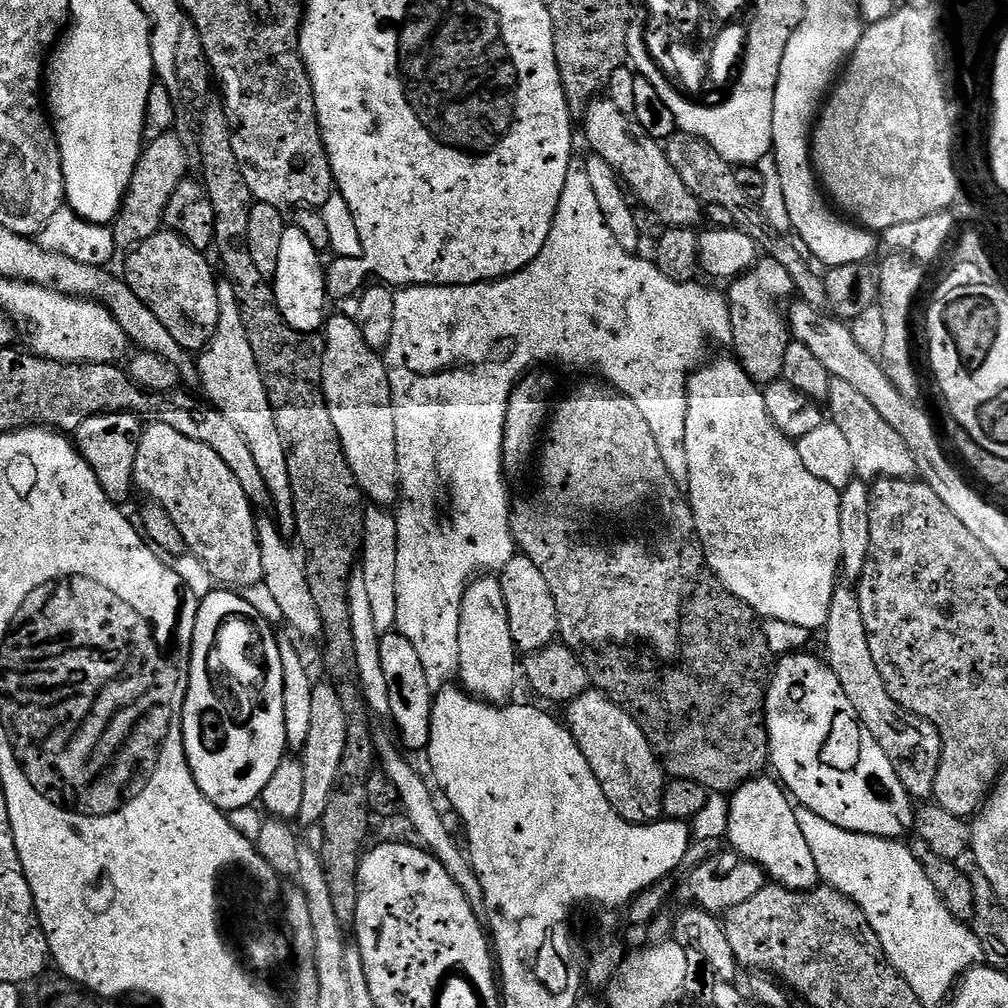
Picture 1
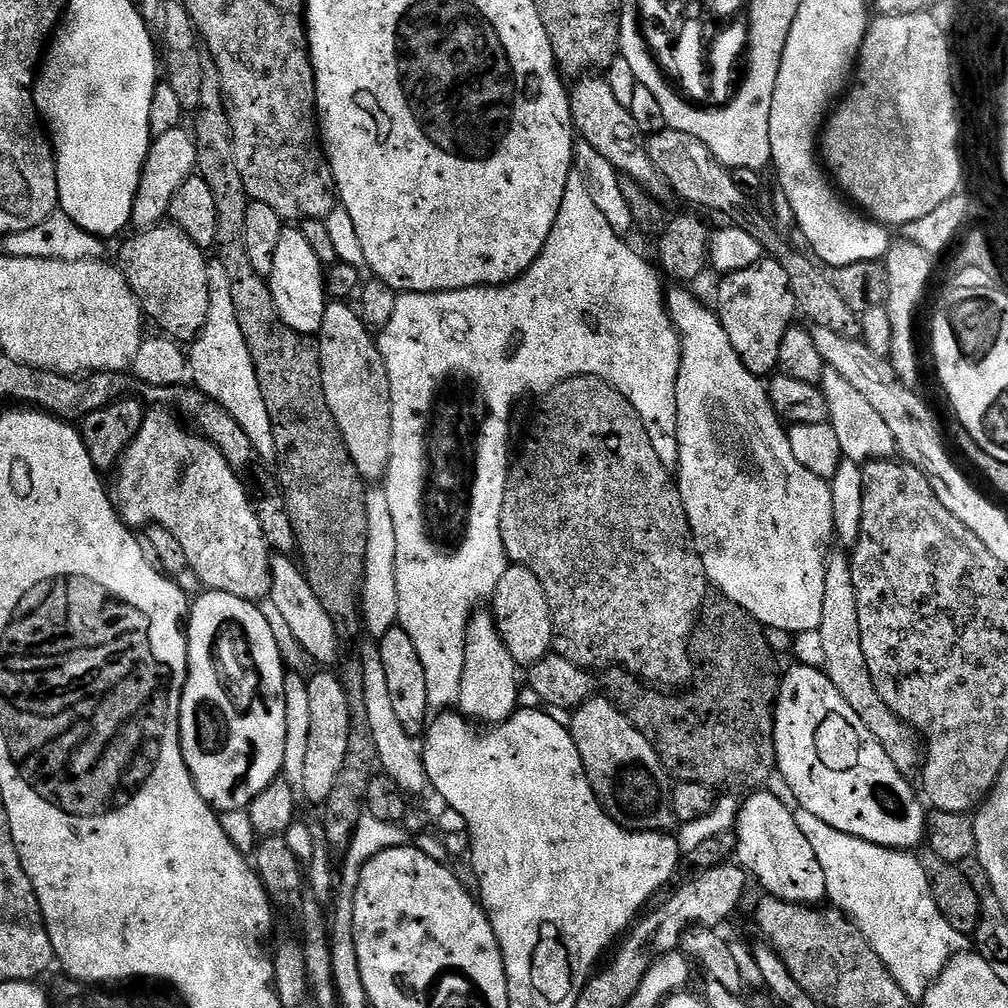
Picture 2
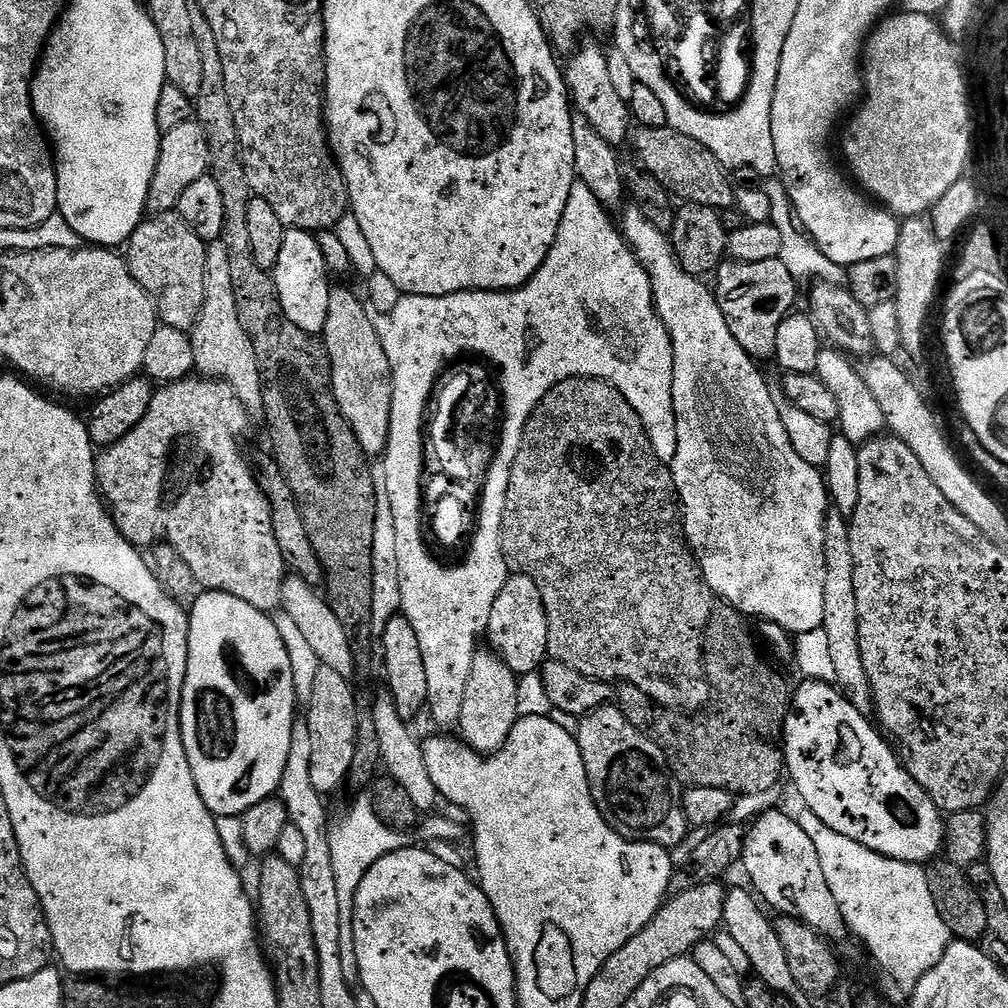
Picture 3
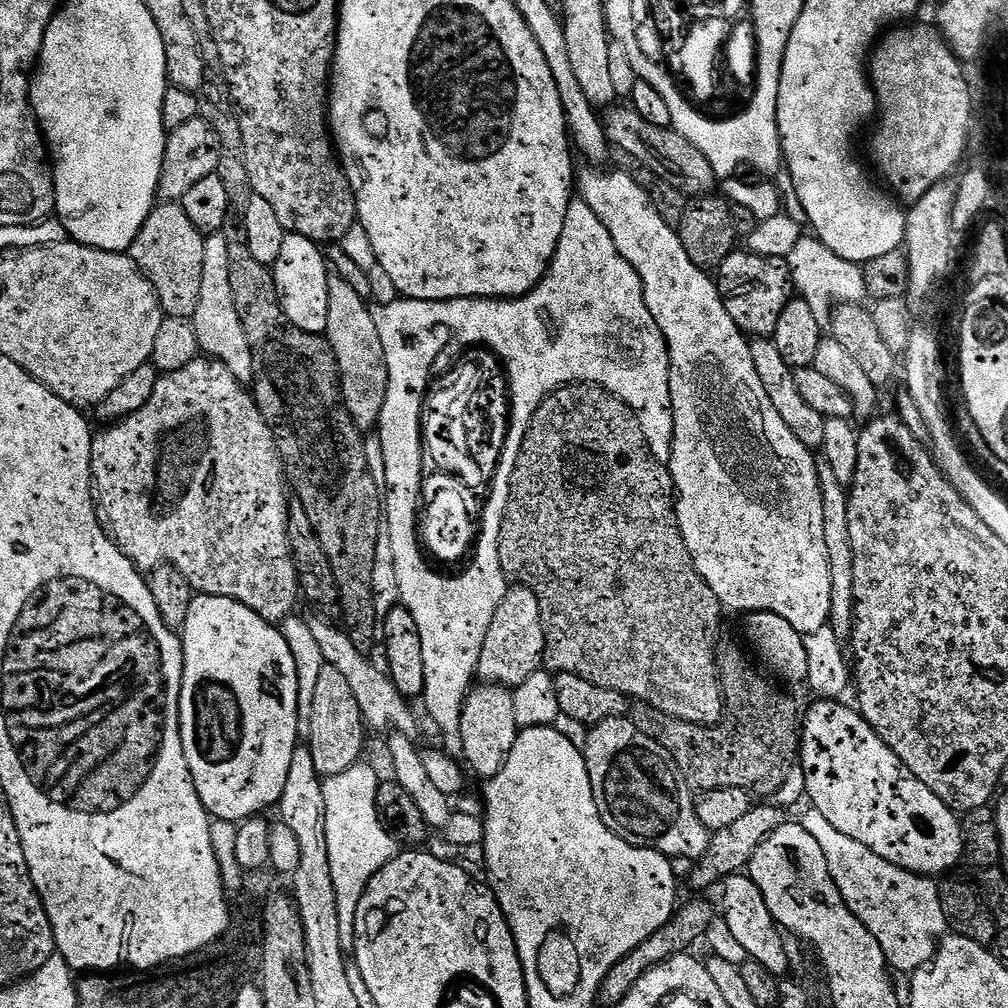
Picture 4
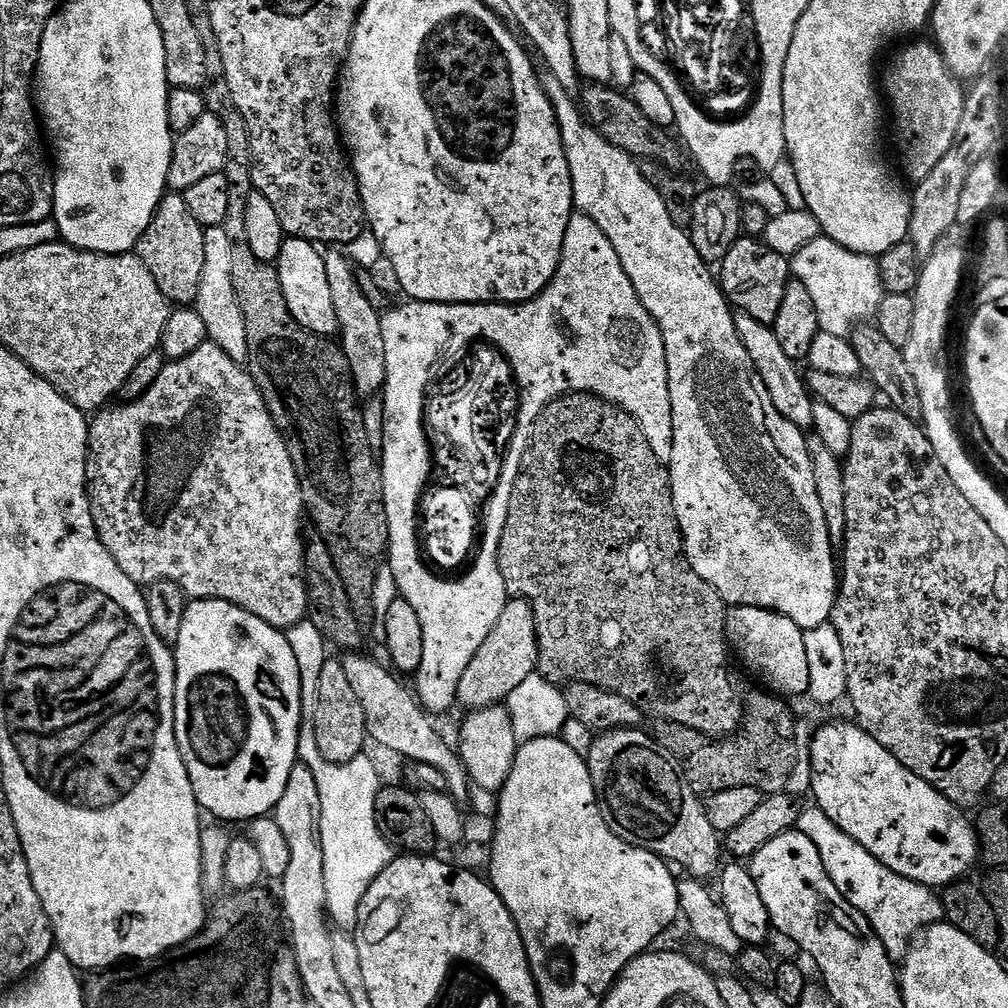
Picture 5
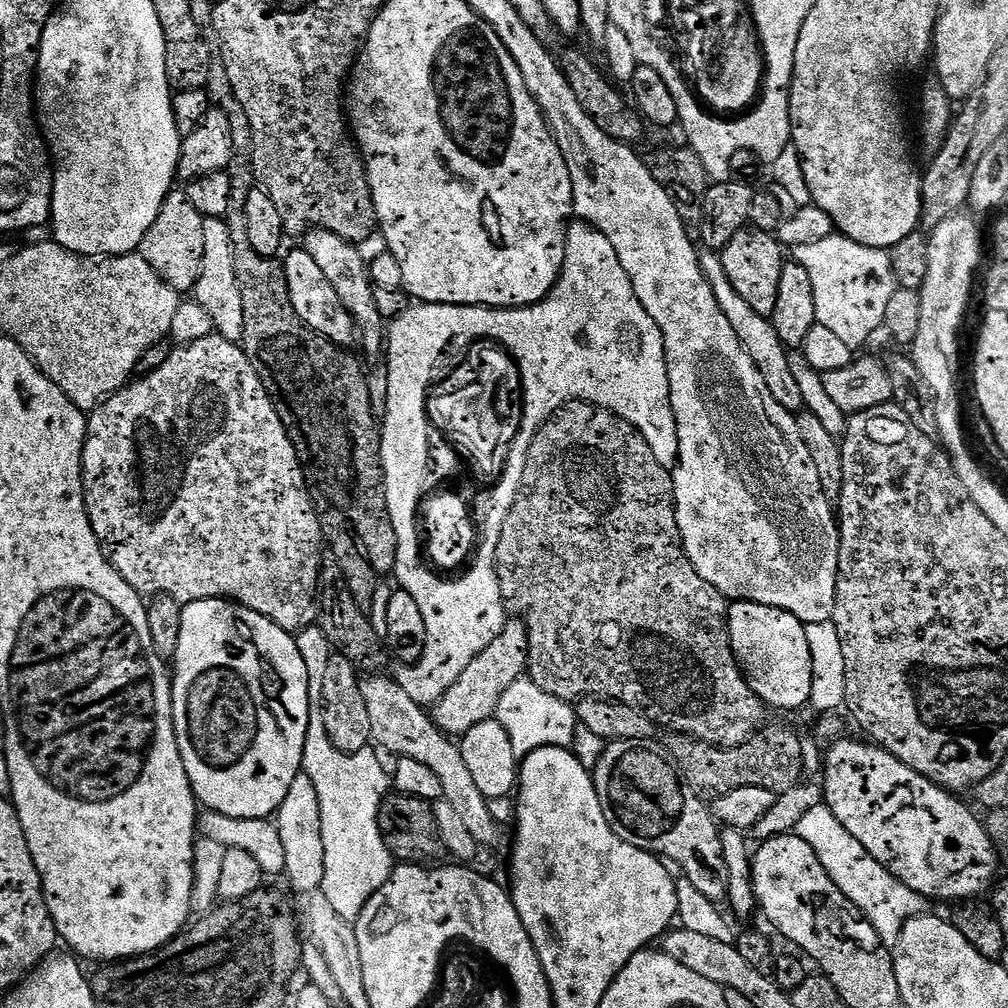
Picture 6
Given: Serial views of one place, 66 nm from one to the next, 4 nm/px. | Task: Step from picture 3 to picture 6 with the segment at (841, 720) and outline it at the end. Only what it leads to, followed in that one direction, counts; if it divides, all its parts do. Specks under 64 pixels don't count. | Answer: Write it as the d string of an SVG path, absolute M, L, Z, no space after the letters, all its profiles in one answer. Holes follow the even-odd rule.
M840 738L831 745L832 748L828 752L828 757L824 760L824 780L822 779L822 787L824 789L824 804L834 814L834 818L838 818L838 822L842 822L842 826L846 826L846 830L850 830L850 834L854 834L854 838L858 838L858 842L862 842L862 846L866 846L866 850L872 857L880 863L886 870L890 870L890 874L894 874L894 878L898 878L906 886L910 886L910 890L914 890L918 894L922 894L929 901L932 900L952 900L951 902L963 902L965 900L975 900L983 897L993 887L994 881L998 876L998 861L996 859L996 851L988 837L988 831L985 830L981 817L976 817L966 805L963 799L957 798L953 793L939 788L934 782L930 782L922 774L918 774L914 770L910 770L910 766L906 766L902 762L898 762L898 758L894 758L894 754L890 754L887 750L879 747L871 742L860 740L844 740Z

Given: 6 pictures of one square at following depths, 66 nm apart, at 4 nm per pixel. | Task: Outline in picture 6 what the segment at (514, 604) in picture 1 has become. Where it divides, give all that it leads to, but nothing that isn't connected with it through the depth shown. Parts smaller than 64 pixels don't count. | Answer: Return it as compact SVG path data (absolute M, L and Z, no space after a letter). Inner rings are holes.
M512 618L492 639L490 646L486 646L486 650L482 650L482 654L478 654L478 658L474 658L474 662L470 662L462 674L458 674L458 682L454 682L454 686L442 694L430 715L449 737L465 736L474 730L474 726L478 726L478 722L486 722L497 715L502 694L506 694L506 690L510 690L510 686L514 686L514 682L521 679L527 670L528 631L523 620Z

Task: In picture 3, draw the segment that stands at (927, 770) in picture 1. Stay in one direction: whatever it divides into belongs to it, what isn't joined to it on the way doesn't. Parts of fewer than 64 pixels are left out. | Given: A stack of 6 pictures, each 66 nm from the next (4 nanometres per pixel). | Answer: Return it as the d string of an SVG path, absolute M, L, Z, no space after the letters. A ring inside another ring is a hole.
M839 510L829 511L826 518L826 610L823 630L830 641L830 656L834 658L835 683L859 712L868 714L873 711L874 705L858 642L858 598L854 590L854 550L850 542L849 523L849 517Z

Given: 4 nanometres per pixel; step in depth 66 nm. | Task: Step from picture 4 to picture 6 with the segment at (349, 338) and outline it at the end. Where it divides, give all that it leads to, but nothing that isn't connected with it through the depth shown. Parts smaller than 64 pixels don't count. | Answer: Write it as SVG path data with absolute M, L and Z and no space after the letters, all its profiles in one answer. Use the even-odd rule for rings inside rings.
M324 228L315 229L303 237L302 248L318 262L326 278L329 279L338 300L353 318L358 333L358 347L368 356L376 356L386 348L386 321L378 314L378 306L374 302L374 285L370 264L362 260L357 245L338 238L338 234L327 232Z

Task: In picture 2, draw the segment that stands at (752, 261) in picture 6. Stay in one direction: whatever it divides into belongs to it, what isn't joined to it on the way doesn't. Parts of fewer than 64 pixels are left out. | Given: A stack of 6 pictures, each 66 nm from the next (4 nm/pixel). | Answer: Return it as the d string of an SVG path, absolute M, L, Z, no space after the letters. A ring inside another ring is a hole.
M762 258L754 266L746 266L746 270L727 273L721 280L724 281L716 292L714 308L726 334L730 334L734 350L738 350L738 358L742 358L750 374L771 377L780 368L782 338L786 338L786 330L793 327L795 320L792 319L798 316L786 270L782 270L775 258Z

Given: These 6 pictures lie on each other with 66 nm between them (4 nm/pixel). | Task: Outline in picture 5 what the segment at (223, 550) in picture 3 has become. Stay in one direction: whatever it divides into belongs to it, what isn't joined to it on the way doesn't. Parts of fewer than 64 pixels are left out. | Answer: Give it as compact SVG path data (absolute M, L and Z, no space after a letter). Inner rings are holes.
M217 344L198 346L194 354L186 354L181 360L168 360L154 386L136 400L120 402L117 408L105 406L91 417L88 429L88 478L94 526L100 535L102 546L110 550L114 562L136 584L147 586L159 580L180 584L184 595L192 600L225 600L266 622L270 626L287 630L302 622L308 615L308 582L304 577L304 550L306 547L306 509L300 479L284 435L272 421L266 402L244 364L234 362L226 350Z

